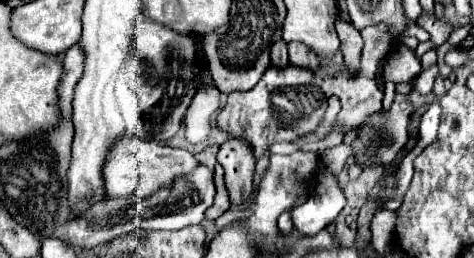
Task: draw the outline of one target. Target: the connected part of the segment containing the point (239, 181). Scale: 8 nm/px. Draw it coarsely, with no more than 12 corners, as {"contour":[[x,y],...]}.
{"contour":[[230,138],[218,152],[232,206],[252,194],[254,156]]}

